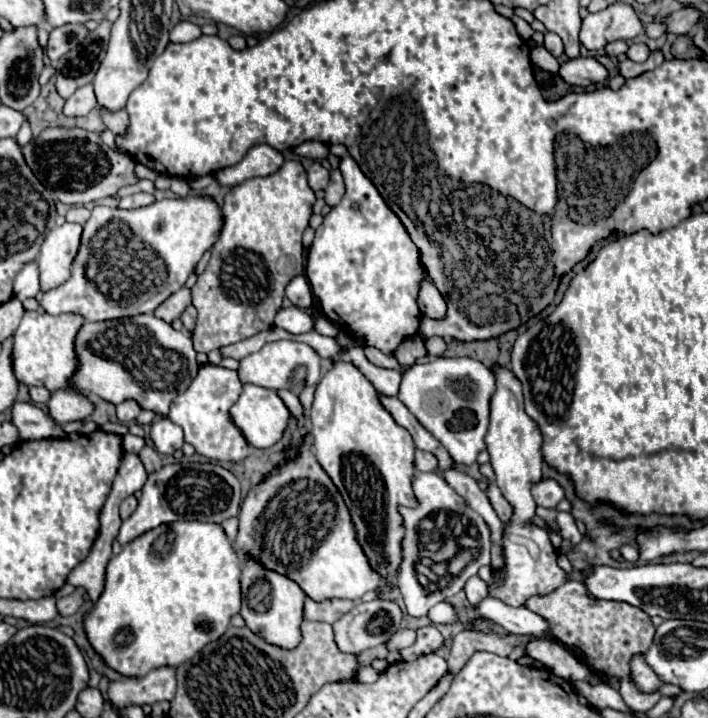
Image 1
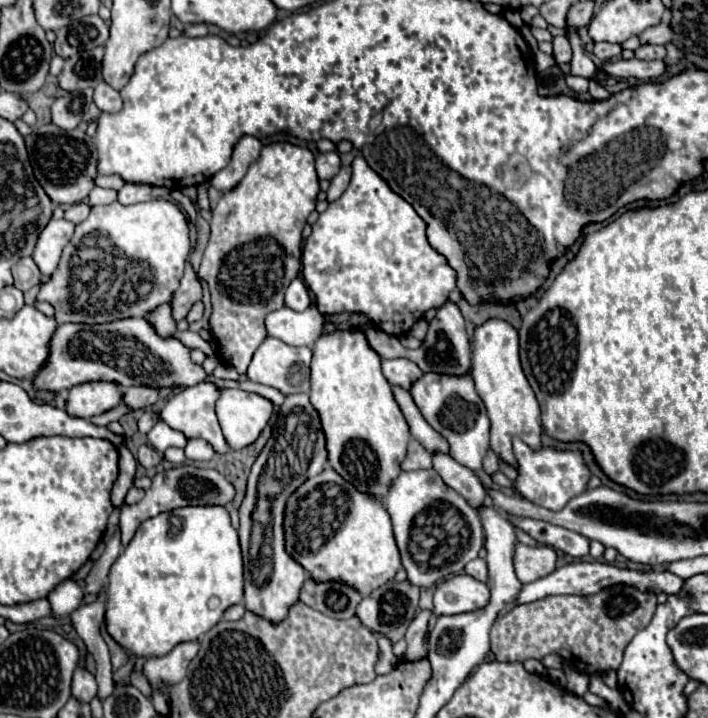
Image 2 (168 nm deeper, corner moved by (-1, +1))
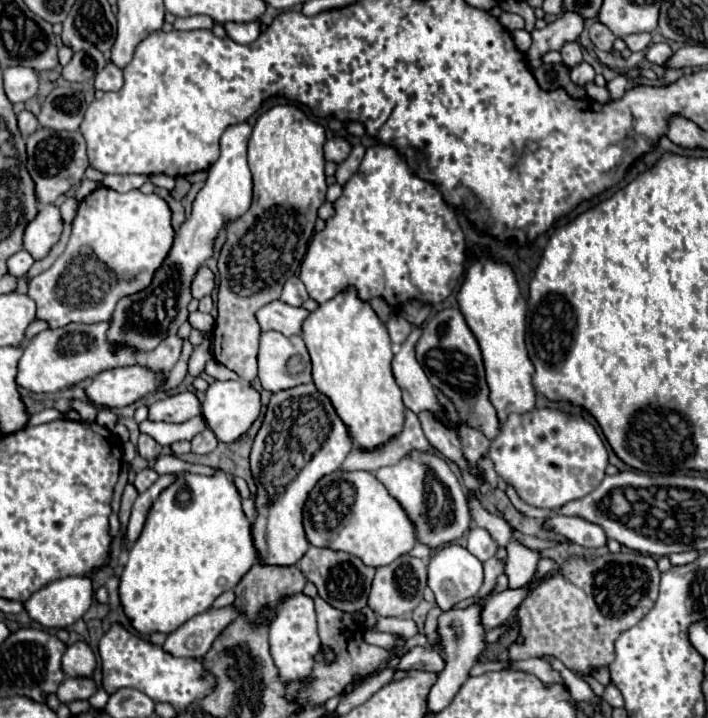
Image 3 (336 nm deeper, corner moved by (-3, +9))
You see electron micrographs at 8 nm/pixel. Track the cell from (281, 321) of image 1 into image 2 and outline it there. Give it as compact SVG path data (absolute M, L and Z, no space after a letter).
M309 305L305 311L293 311L281 307L267 315L265 325L271 337L277 337L289 345L307 345L313 347L315 341L323 335L323 315L315 305Z

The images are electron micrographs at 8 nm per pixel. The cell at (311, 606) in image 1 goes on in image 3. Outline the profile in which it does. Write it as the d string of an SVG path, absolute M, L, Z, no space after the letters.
M309 545L307 553L299 559L299 567L303 567L303 573L307 575L307 579L311 579L311 583L317 585L319 595L335 609L341 609L345 613L355 613L355 611L367 607L367 597L369 597L375 569L365 565L361 559L357 559L345 551Z

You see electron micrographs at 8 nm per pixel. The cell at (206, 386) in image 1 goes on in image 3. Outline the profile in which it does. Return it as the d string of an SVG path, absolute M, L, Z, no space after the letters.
M191 391L177 393L173 397L159 399L149 405L149 421L185 423L197 415L201 415L201 403Z

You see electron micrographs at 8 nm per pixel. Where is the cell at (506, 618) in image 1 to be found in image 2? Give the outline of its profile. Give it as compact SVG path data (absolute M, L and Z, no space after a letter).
M455 575L445 579L435 589L435 613L437 615L459 615L483 609L489 605L489 589L469 575Z

